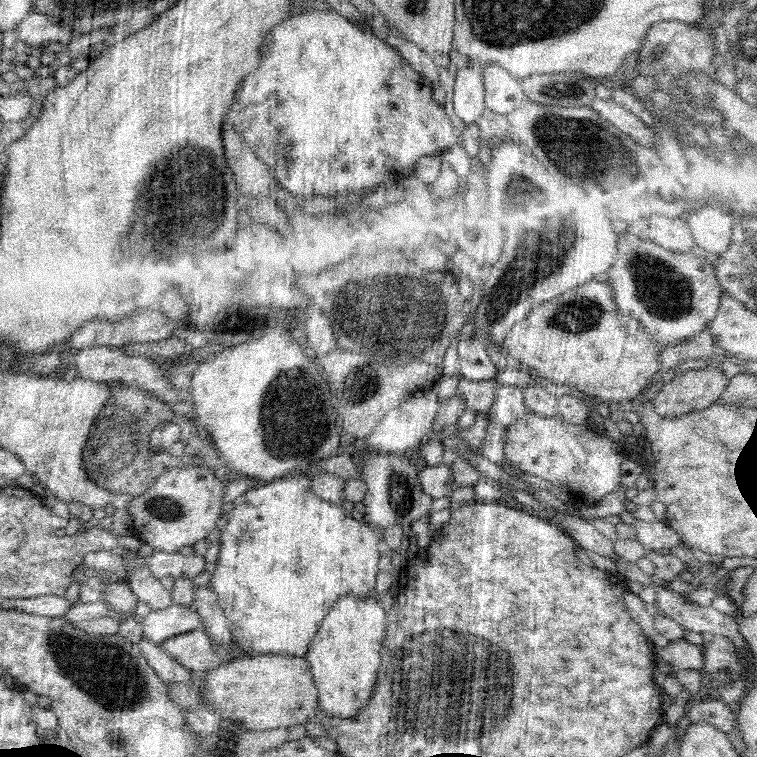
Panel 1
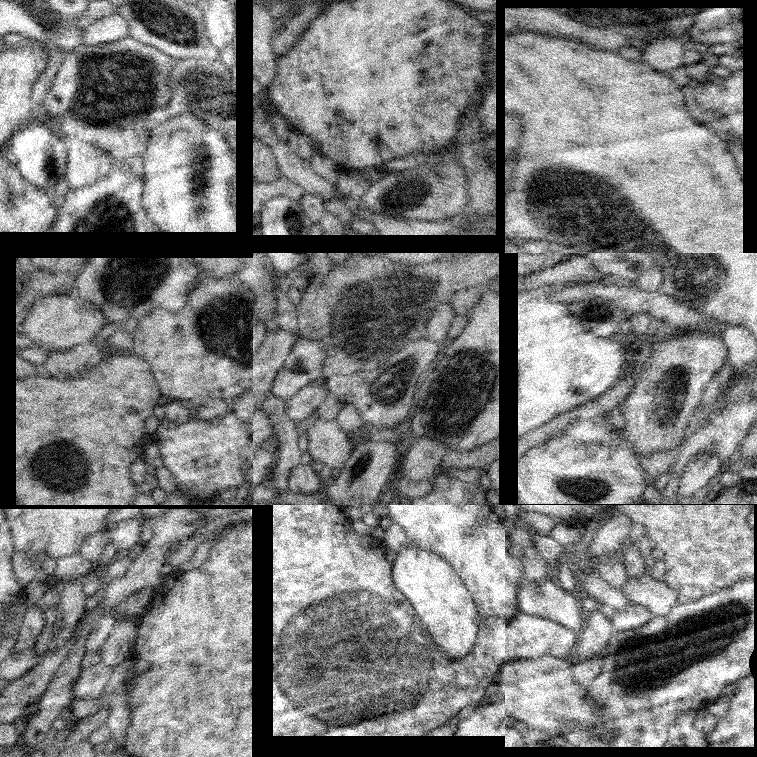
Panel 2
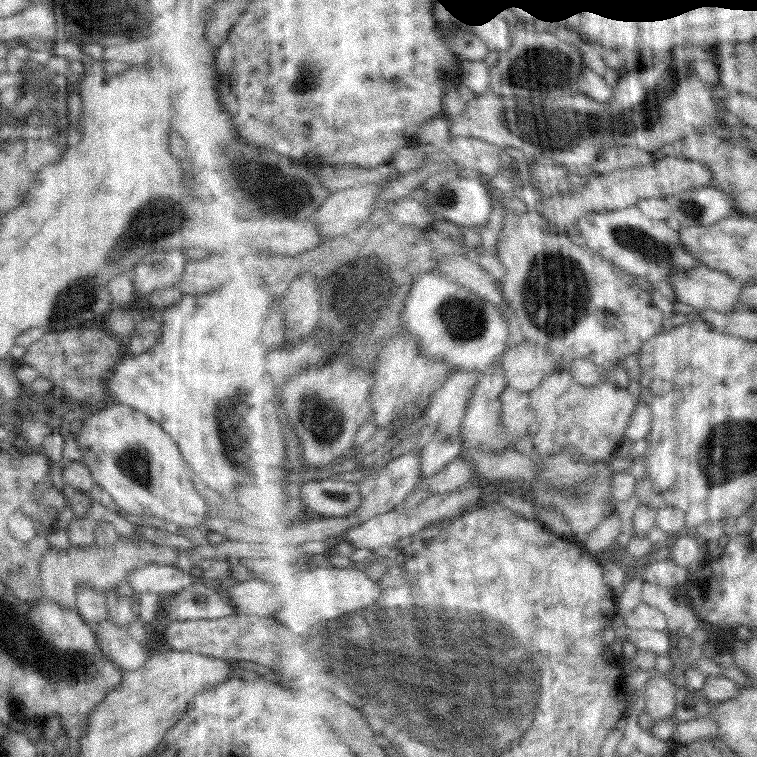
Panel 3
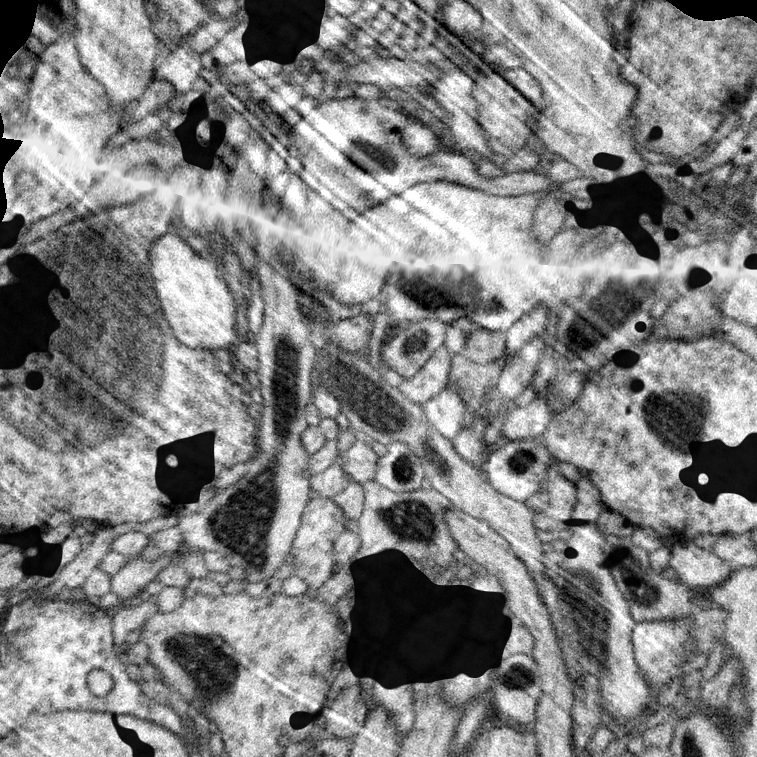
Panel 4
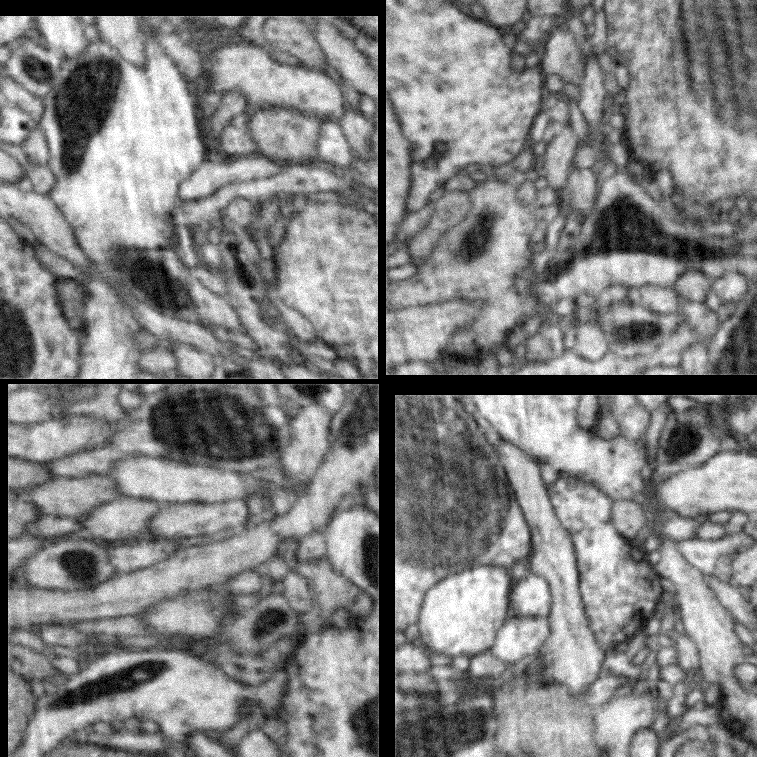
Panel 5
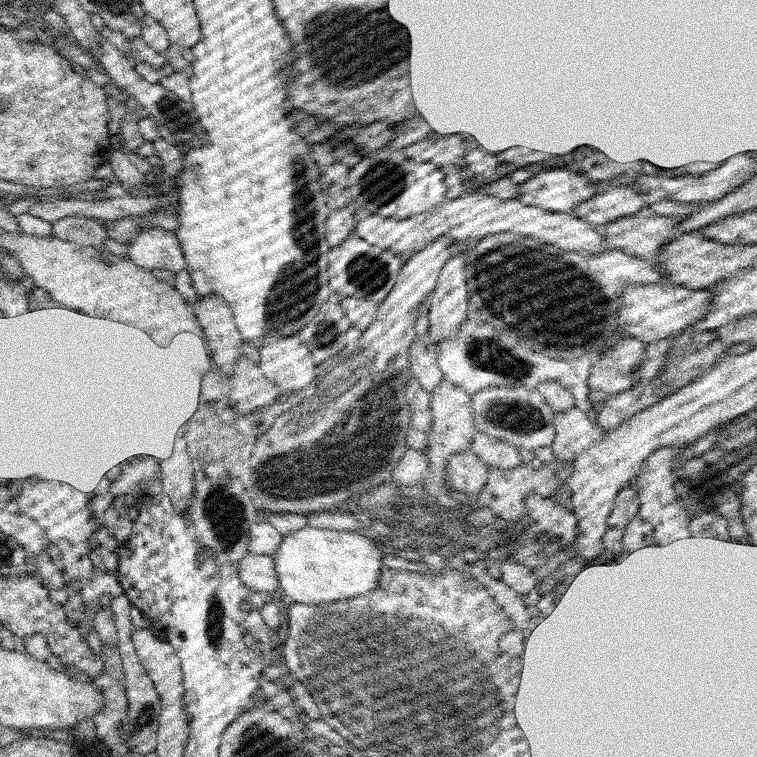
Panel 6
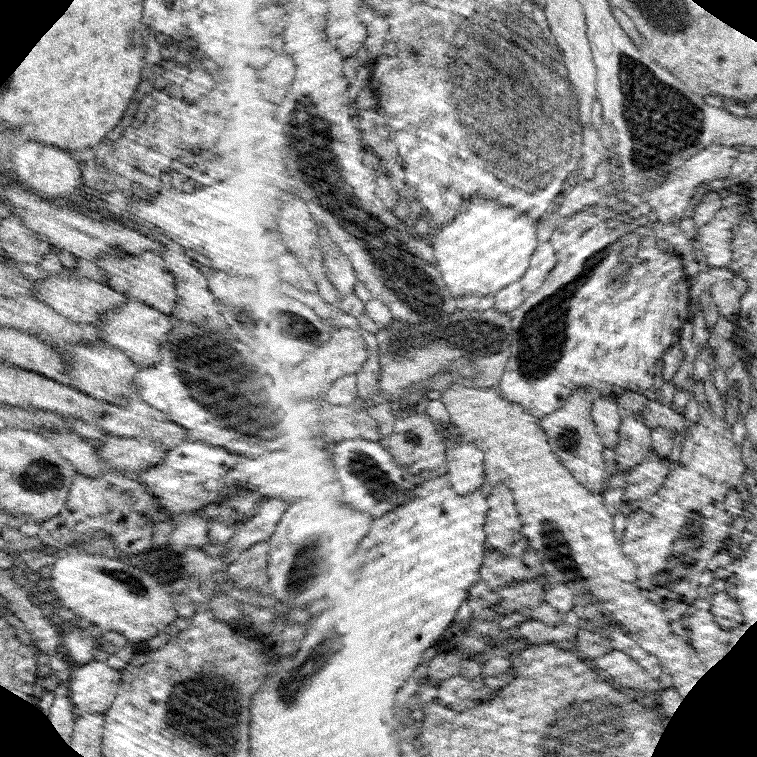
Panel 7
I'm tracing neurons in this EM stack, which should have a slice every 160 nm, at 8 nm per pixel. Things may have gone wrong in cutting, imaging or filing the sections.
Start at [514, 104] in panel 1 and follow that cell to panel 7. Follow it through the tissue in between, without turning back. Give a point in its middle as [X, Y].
[93, 685]

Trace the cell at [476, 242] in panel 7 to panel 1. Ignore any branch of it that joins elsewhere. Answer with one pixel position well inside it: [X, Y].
[347, 658]

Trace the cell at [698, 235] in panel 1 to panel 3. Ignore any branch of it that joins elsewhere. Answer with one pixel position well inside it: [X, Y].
[706, 207]

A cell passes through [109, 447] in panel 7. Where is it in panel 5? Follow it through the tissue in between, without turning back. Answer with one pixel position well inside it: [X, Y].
[117, 519]

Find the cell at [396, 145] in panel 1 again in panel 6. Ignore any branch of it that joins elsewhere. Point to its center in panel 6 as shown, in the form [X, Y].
[391, 28]

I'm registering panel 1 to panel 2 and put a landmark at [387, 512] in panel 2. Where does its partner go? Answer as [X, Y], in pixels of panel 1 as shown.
[381, 534]

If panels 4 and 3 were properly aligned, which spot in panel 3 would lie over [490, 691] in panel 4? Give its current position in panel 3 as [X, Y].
[706, 217]

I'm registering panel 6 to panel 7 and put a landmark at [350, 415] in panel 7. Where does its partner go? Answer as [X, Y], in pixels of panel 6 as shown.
[390, 306]

